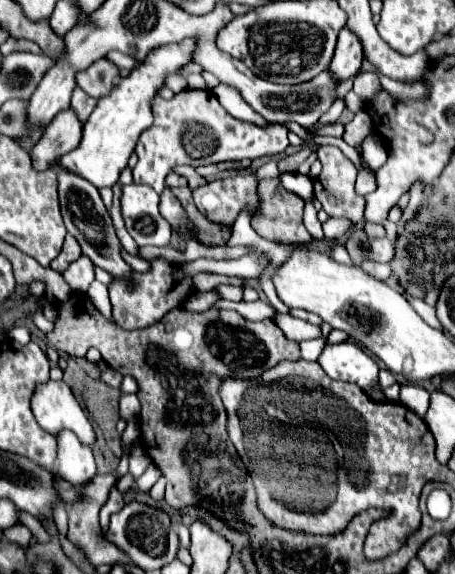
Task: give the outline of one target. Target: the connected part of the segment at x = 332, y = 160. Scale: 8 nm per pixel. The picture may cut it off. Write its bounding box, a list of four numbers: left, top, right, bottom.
[314,145,365,225]

